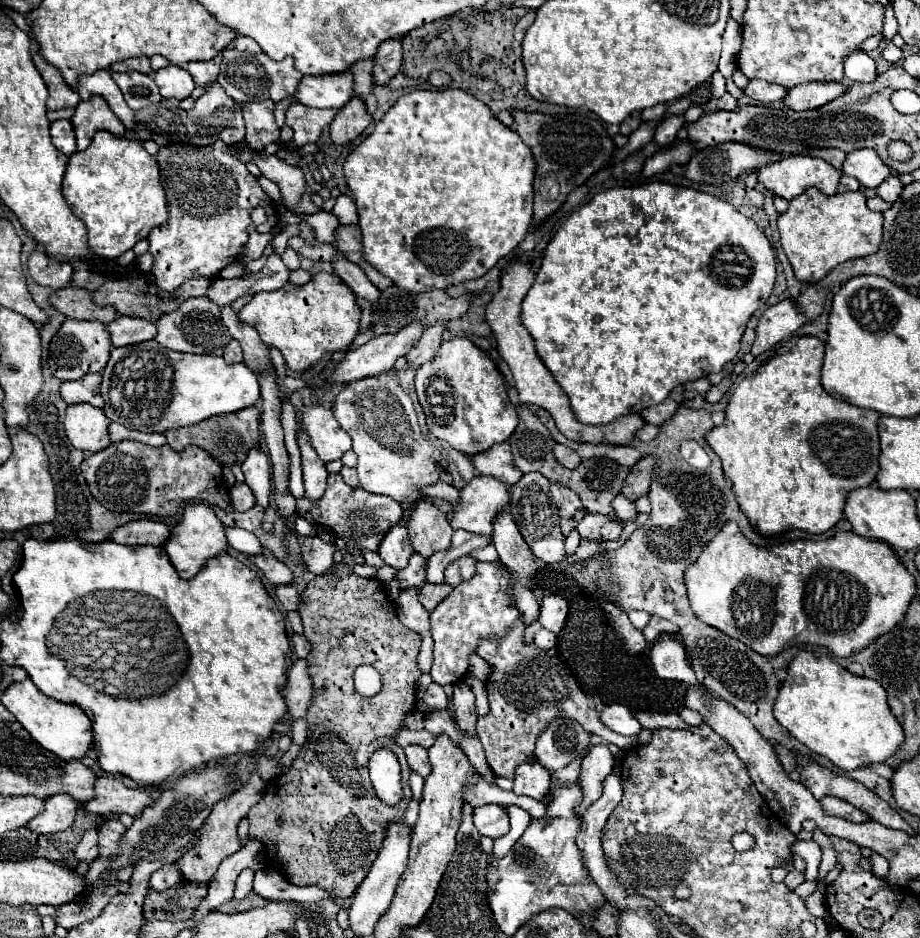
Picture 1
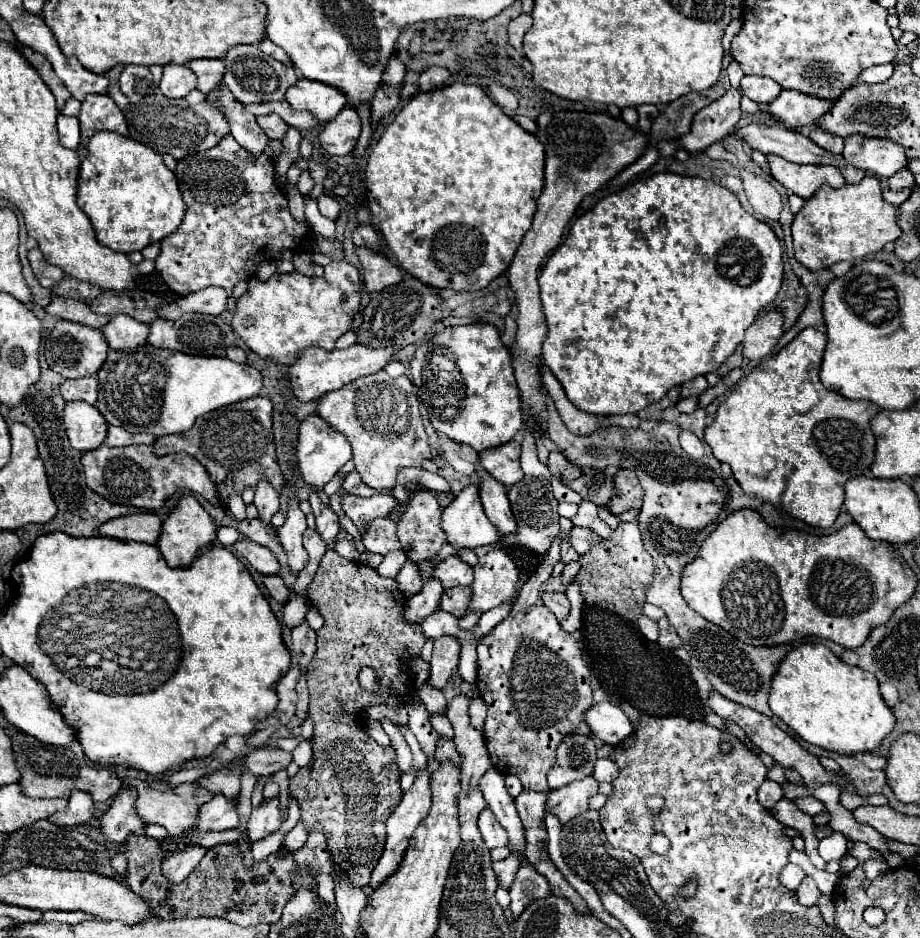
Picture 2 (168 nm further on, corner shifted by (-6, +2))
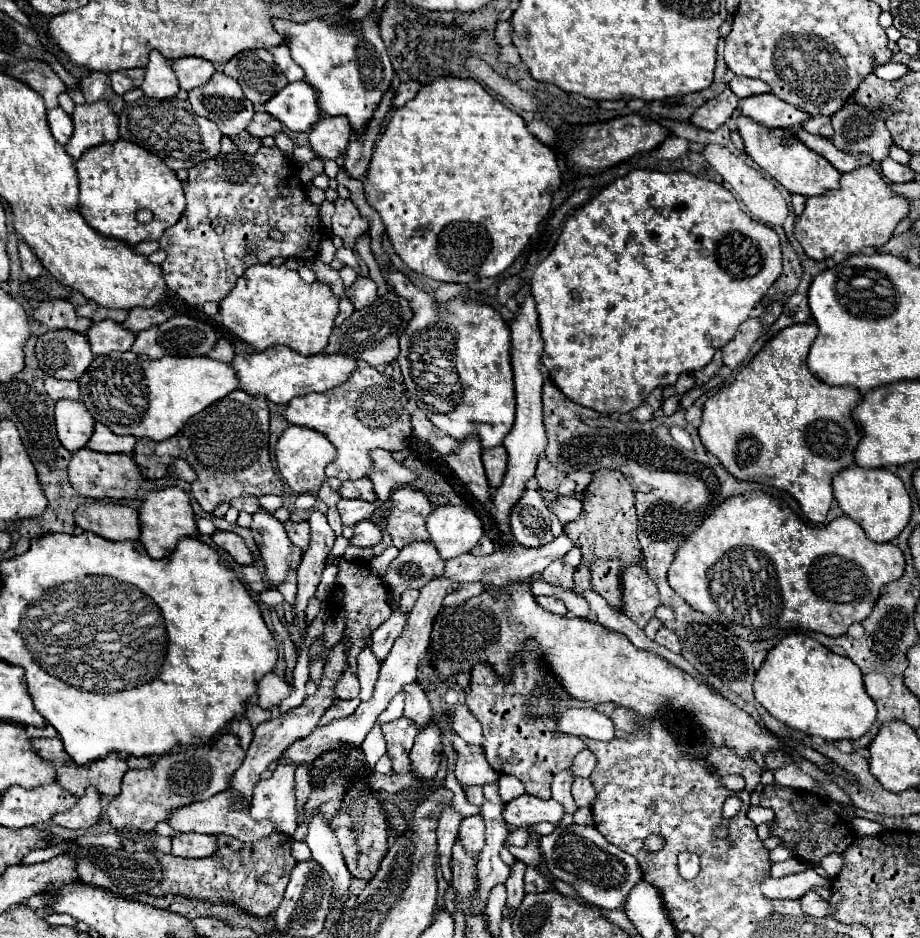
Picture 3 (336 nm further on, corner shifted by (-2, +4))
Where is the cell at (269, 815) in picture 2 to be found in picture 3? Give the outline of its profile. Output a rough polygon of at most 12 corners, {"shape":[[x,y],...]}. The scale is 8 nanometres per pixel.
{"shape":[[278,764],[254,788],[250,816],[296,830],[296,764]]}

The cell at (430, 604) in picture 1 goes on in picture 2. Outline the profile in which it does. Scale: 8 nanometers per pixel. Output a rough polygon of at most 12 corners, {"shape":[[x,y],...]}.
{"shape":[[472,588],[444,590],[440,608],[462,618],[470,610]]}

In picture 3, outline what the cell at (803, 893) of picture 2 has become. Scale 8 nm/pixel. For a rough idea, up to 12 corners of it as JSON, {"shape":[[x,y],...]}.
{"shape":[[814,890],[800,898],[802,912],[830,916],[832,906]]}

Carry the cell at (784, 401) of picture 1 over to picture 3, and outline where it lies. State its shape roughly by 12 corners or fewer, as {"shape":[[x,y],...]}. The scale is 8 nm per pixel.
{"shape":[[812,322],[780,330],[704,404],[722,466],[814,524],[854,466],[862,394],[806,368]]}

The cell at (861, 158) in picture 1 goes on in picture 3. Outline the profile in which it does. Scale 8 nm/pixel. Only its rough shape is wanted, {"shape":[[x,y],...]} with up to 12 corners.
{"shape":[[846,102],[832,116],[832,142],[874,162],[890,156],[882,120]]}

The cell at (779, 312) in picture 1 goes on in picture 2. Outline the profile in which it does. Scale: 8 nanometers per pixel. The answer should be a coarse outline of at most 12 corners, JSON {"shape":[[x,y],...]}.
{"shape":[[778,310],[756,318],[742,340],[748,360],[768,356],[782,336]]}

